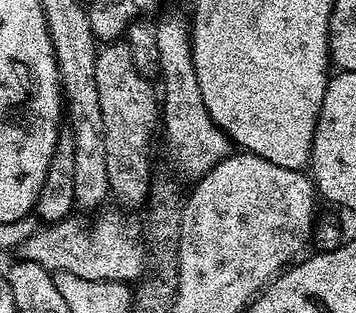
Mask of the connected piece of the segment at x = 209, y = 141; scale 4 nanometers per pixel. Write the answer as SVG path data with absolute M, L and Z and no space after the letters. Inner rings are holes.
M164 16L157 19L155 25L160 59L158 84L162 89L162 136L168 139L168 148L172 151L170 160L176 172L184 178L201 178L227 159L230 141L206 110L206 102L202 102L202 90L198 90L198 74L192 61L189 23L185 17L183 20L180 16Z

